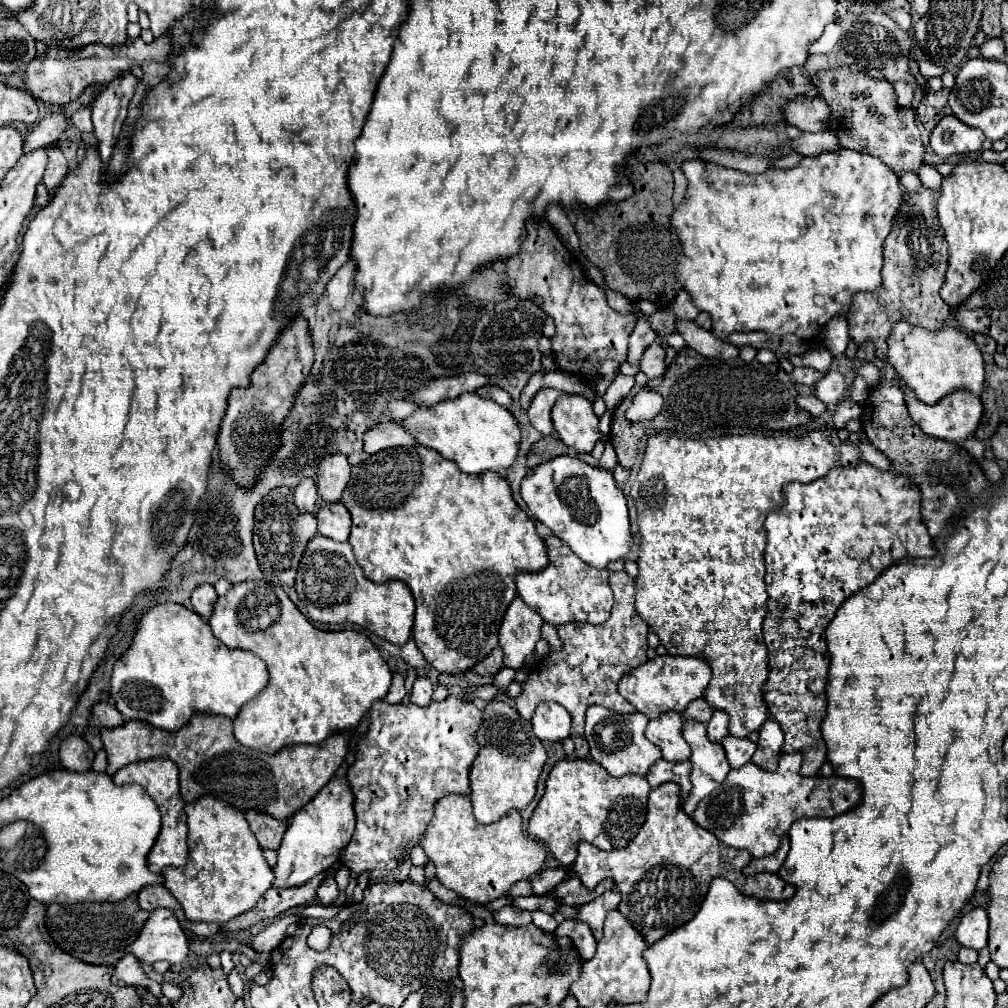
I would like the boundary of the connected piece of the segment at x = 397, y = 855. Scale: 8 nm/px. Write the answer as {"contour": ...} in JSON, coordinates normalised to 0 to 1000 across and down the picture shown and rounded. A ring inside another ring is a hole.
{"contour":[[[445,690],[443,694],[439,696],[428,696],[426,700],[418,702],[418,700],[410,700],[410,698],[384,698],[382,694],[374,694],[370,700],[368,700],[368,720],[366,720],[366,726],[362,730],[362,734],[356,736],[356,742],[354,742],[354,752],[350,756],[350,760],[346,762],[344,766],[344,774],[346,778],[350,780],[350,788],[352,788],[352,808],[354,808],[354,819],[352,819],[352,825],[350,825],[350,831],[348,835],[342,839],[340,843],[340,853],[344,855],[346,863],[352,867],[352,869],[358,869],[360,865],[366,865],[366,871],[374,871],[374,869],[386,869],[390,867],[396,857],[400,857],[402,849],[406,847],[406,841],[410,841],[412,837],[416,837],[418,829],[422,827],[422,821],[426,817],[426,813],[430,812],[430,798],[434,792],[441,790],[441,788],[463,788],[465,786],[465,762],[475,746],[475,740],[471,736],[471,726],[477,718],[477,704],[469,698],[469,696],[459,696],[451,690]]]}

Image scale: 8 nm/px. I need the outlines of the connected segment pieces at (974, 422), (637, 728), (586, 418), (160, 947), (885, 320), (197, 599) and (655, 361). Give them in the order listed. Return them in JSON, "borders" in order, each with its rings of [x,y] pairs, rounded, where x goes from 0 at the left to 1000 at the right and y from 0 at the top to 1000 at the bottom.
{"borders":[[[[949,387],[943,389],[939,393],[936,393],[928,403],[920,403],[914,401],[910,395],[902,395],[902,389],[898,389],[898,399],[900,399],[900,407],[902,413],[908,417],[908,421],[922,433],[932,435],[932,437],[939,437],[939,438],[947,438],[947,440],[955,440],[961,433],[965,433],[965,429],[971,423],[973,411],[975,411],[975,401],[971,397],[969,391],[963,391],[961,387]]],[[[586,700],[582,706],[580,732],[586,740],[586,752],[600,760],[600,764],[614,772],[620,768],[640,770],[642,764],[656,752],[656,744],[640,732],[640,720],[644,712],[638,708],[612,708],[598,700]]],[[[557,391],[547,407],[547,417],[555,435],[572,448],[586,448],[596,435],[594,415],[580,393]]],[[[164,901],[150,903],[136,933],[128,938],[128,946],[140,956],[152,956],[156,952],[182,956],[188,948],[188,937],[174,905]]],[[[914,185],[912,190],[896,187],[896,200],[890,206],[884,232],[876,240],[876,280],[866,290],[850,290],[846,294],[840,312],[842,333],[852,343],[858,339],[868,339],[870,357],[874,359],[878,359],[880,335],[890,317],[898,315],[906,323],[932,327],[943,312],[943,306],[932,294],[939,268],[939,238],[928,210],[930,196],[932,188],[928,187]]],[[[197,579],[191,587],[189,587],[189,599],[191,599],[191,607],[195,607],[199,613],[207,613],[207,607],[211,605],[211,599],[215,595],[215,587],[209,579]]],[[[648,339],[648,341],[638,349],[638,353],[636,353],[636,357],[634,357],[634,367],[636,367],[642,375],[650,375],[650,373],[658,371],[658,367],[660,367],[658,357],[660,357],[660,345],[658,345],[656,341]]]]}

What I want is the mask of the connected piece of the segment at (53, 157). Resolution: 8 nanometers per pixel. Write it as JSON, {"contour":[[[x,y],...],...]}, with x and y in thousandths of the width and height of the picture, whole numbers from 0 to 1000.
{"contour":[[[59,147],[49,149],[49,163],[47,163],[47,169],[43,175],[43,185],[49,190],[53,190],[55,187],[61,185],[64,173],[66,173],[66,159],[63,155],[63,149],[59,149]]]}

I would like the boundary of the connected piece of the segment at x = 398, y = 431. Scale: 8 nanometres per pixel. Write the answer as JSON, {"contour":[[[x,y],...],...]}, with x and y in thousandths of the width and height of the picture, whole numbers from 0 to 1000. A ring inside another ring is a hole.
{"contour":[[[396,419],[372,421],[360,433],[360,446],[364,450],[374,450],[376,446],[382,446],[382,444],[410,442],[410,440],[412,440],[412,437],[398,425]]]}

